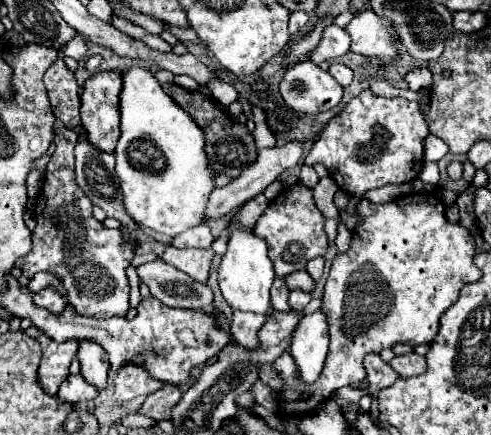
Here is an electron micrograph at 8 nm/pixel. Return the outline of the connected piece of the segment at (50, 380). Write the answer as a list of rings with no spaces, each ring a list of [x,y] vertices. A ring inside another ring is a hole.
[[[35,332],[35,338],[39,340],[43,350],[43,360],[39,366],[39,384],[45,394],[55,396],[61,382],[69,376],[69,364],[77,356],[79,344],[73,340],[57,344],[43,332]]]

